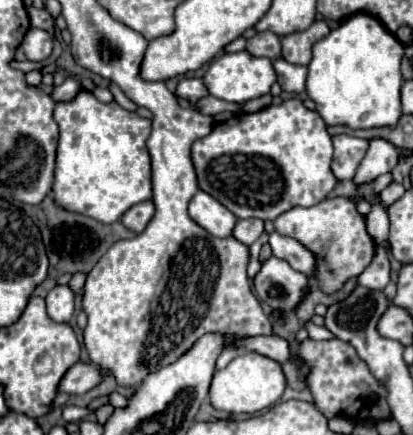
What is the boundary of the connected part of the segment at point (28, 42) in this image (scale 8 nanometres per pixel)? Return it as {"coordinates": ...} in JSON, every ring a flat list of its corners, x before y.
{"coordinates":[[30,28,22,42,22,50,26,52,26,58,32,62,46,60,52,54,52,46,54,46,52,36,40,28]]}

